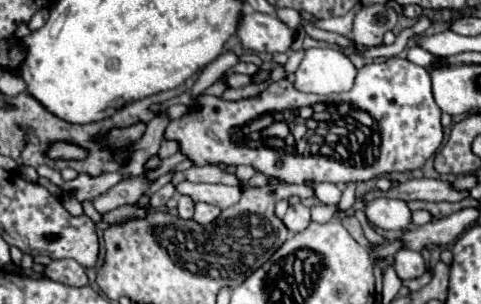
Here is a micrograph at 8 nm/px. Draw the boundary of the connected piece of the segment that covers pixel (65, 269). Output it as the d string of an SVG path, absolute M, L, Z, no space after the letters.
M62 259L62 261L52 261L44 275L52 281L64 283L64 285L74 285L74 287L84 287L88 285L88 277L84 273L84 267L78 265L74 259Z

